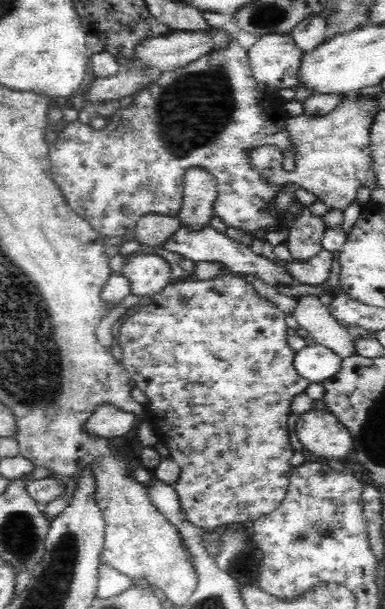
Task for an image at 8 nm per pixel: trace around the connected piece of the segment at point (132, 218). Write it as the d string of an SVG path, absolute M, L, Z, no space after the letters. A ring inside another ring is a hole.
M236 39L232 43L226 43L226 47L218 47L218 50L212 50L202 57L195 59L192 63L188 63L184 67L178 67L174 71L166 71L166 74L162 74L154 83L148 85L148 89L142 88L140 93L134 97L134 103L130 107L124 107L124 109L117 109L116 113L112 114L110 123L105 125L102 129L95 130L88 124L84 124L79 120L68 123L68 125L58 132L59 136L55 143L49 144L49 158L50 158L50 175L53 176L54 182L58 184L60 190L64 194L65 200L69 206L81 217L82 220L86 220L98 233L102 236L122 237L122 235L128 235L134 231L138 220L148 214L160 214L171 215L171 217L177 217L180 214L180 209L183 206L183 178L187 170L192 167L202 167L208 170L218 182L218 191L222 194L222 199L217 199L216 205L213 205L213 213L216 213L216 217L220 217L228 227L236 227L244 233L254 233L254 231L278 231L280 227L288 231L288 249L290 249L293 259L297 259L298 262L306 262L308 259L318 255L323 250L321 239L326 229L325 219L322 216L314 215L310 212L308 202L296 201L291 204L288 213L280 215L272 209L274 205L274 197L278 197L282 193L284 187L280 187L280 184L274 184L270 182L270 179L262 178L261 171L256 170L253 164L249 161L249 152L256 149L256 147L273 146L277 147L284 157L283 171L291 172L296 167L296 160L294 160L294 149L292 149L292 142L290 142L289 131L286 130L286 110L284 105L276 105L275 91L268 93L268 85L259 82L255 77L248 61L248 50L236 43Z

